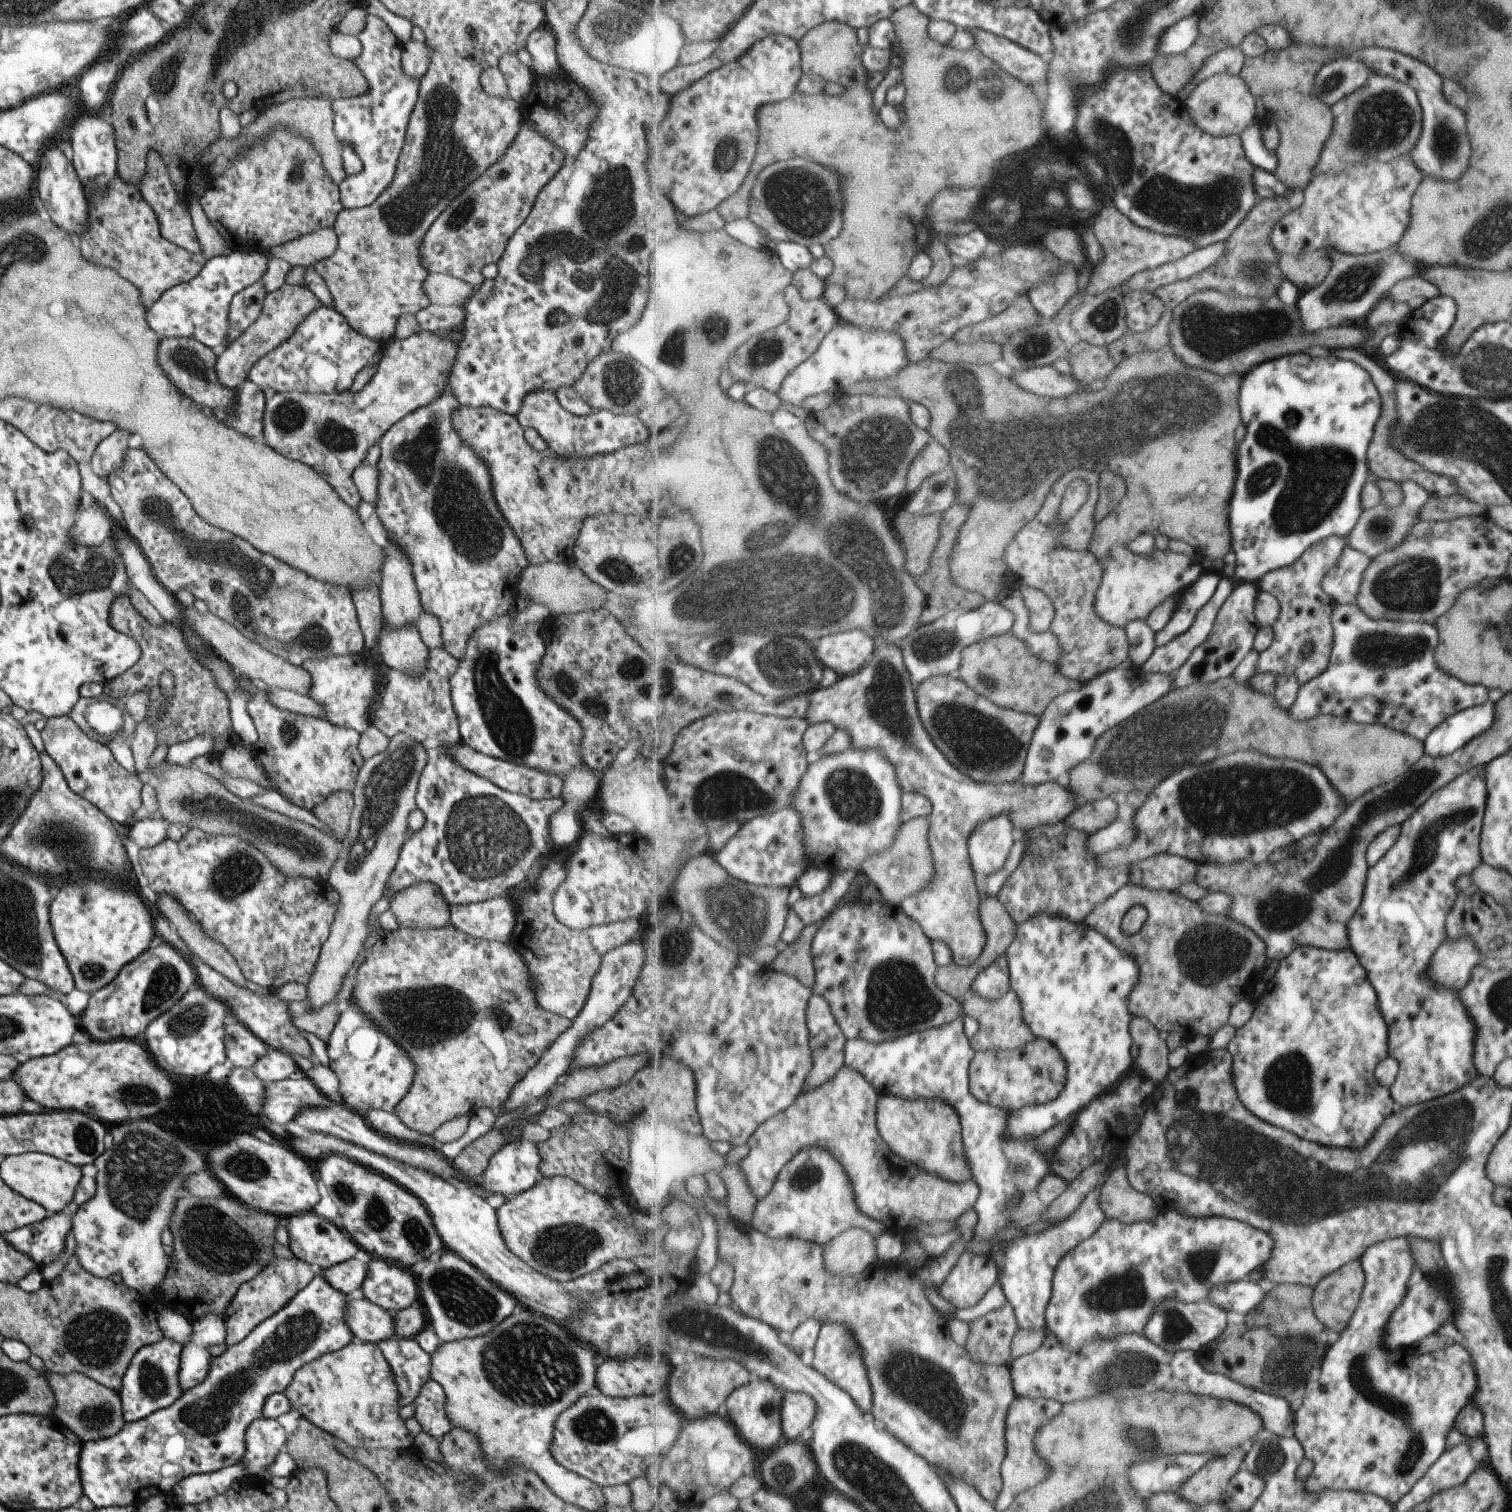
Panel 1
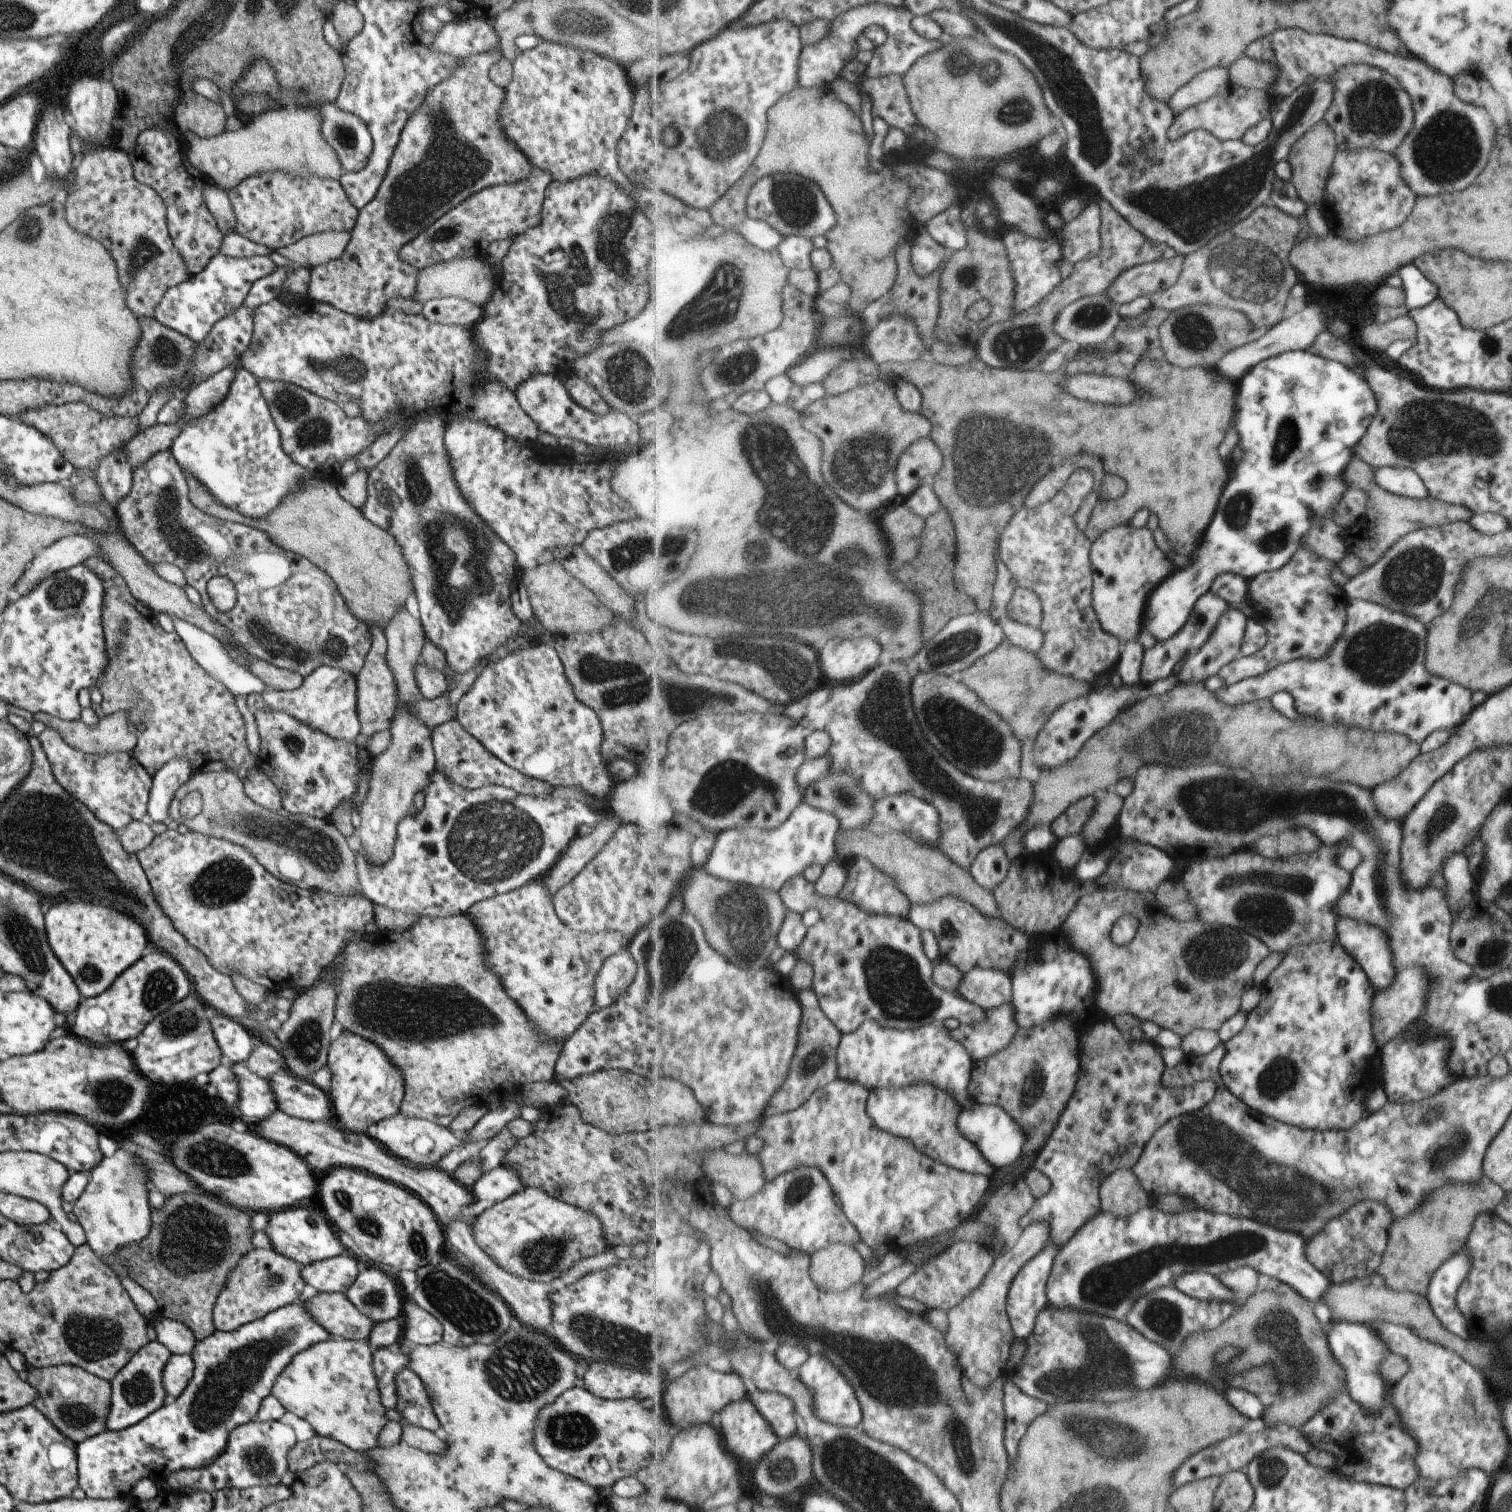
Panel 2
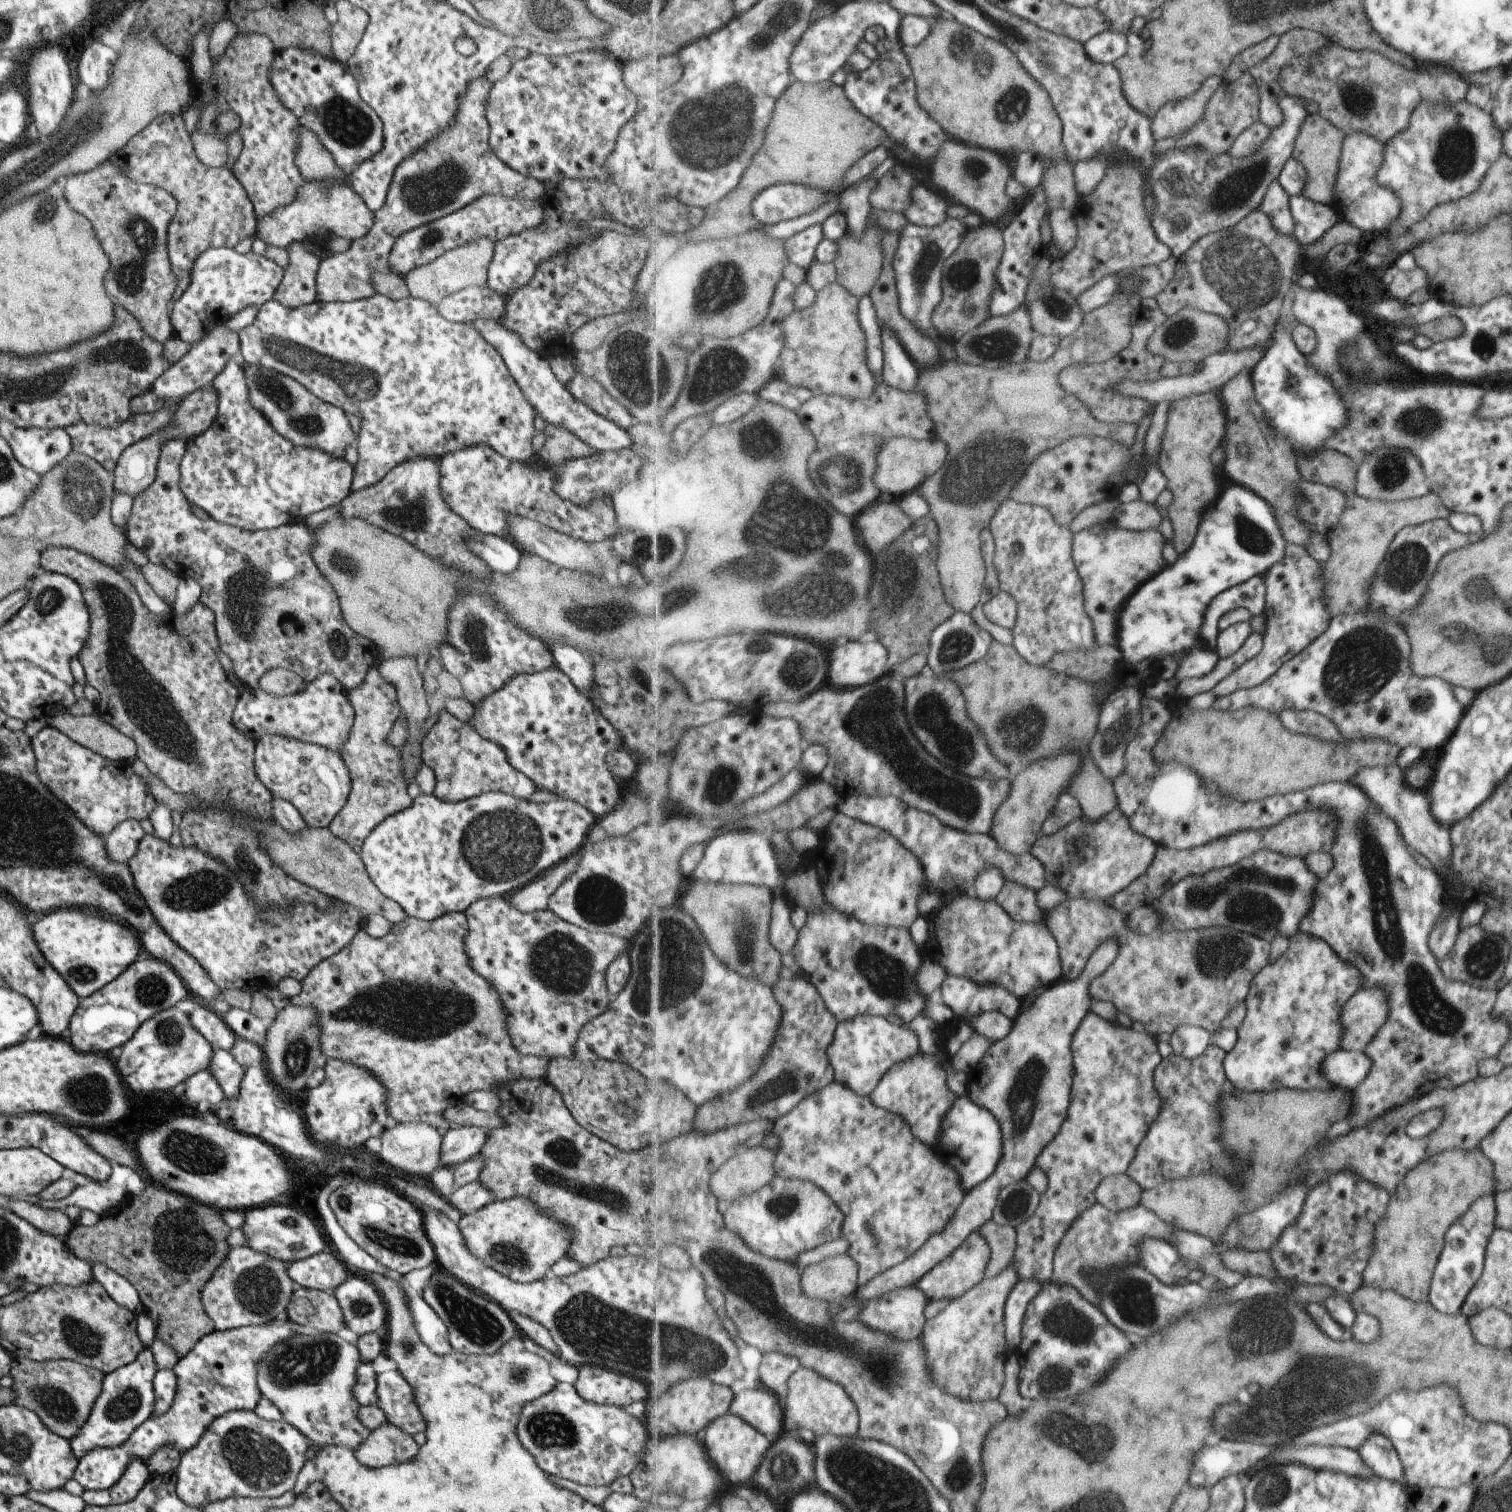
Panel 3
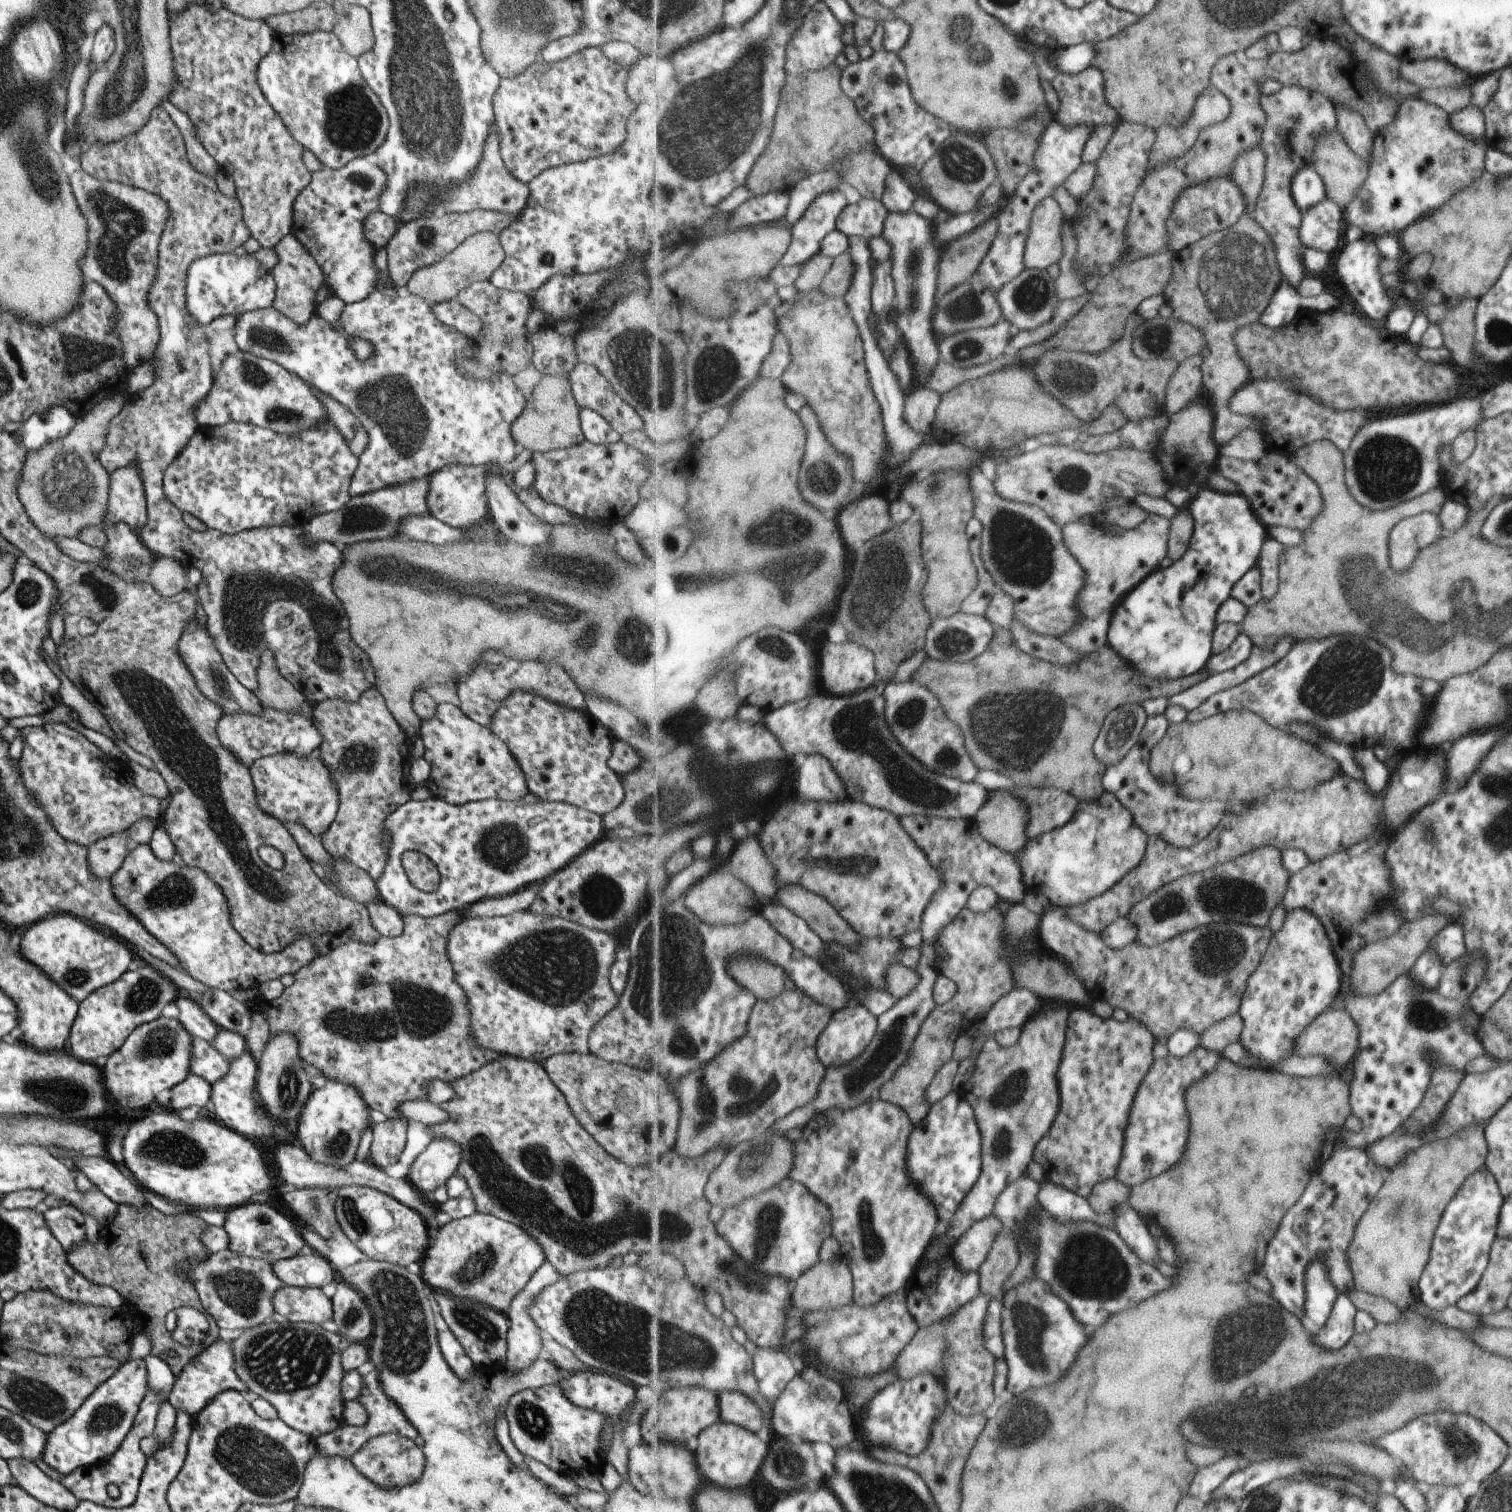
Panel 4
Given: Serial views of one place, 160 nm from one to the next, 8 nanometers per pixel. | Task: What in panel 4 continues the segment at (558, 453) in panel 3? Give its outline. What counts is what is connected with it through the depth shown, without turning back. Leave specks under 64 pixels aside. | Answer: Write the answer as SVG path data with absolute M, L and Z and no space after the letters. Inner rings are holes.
M557 374L541 375L522 408L519 417L511 424L511 436L517 442L518 450L525 449L531 453L543 454L571 448L584 439L579 426L578 407L571 396L568 378Z

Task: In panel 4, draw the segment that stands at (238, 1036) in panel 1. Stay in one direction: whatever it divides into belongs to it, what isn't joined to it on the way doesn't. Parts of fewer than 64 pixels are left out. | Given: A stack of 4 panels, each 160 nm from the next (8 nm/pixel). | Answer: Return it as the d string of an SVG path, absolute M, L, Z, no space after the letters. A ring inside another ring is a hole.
M179 992L174 1003L179 1011L179 1024L191 1037L205 1042L214 1040L218 1027L204 1014L196 999Z

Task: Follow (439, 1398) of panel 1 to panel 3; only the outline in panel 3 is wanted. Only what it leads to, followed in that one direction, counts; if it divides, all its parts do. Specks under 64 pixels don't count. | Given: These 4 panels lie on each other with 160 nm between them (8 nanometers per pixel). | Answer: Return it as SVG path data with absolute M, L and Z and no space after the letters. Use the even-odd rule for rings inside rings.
M379 1353L371 1362L373 1372L375 1372L375 1394L376 1404L386 1416L386 1422L393 1427L401 1429L409 1436L416 1432L424 1432L424 1420L416 1407L410 1386L400 1373L397 1372L396 1364L388 1359L384 1354Z

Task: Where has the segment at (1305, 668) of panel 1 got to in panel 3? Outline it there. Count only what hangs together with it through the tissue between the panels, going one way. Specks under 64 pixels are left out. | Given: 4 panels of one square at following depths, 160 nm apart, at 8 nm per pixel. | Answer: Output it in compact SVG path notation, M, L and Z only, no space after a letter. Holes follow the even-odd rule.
M1286 544L1285 556L1266 572L1266 632L1264 648L1255 658L1235 669L1226 679L1217 683L1212 692L1217 697L1227 696L1241 689L1263 684L1294 656L1304 651L1323 631L1329 627L1330 618L1326 605L1322 603L1320 562L1311 558L1304 546Z

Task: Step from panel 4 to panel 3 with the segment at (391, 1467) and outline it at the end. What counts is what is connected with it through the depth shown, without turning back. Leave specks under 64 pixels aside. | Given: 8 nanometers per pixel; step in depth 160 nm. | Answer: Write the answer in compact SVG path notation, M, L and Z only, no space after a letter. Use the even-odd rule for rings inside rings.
M385 1422L370 1431L352 1453L359 1464L378 1469L406 1463L417 1451L418 1446L412 1436Z

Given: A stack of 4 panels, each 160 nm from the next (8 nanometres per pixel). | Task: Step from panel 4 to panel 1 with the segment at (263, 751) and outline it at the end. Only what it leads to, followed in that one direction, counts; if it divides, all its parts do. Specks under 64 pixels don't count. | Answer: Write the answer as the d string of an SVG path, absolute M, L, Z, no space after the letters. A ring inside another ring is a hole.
M341 654L323 658L307 658L299 667L304 669L311 678L311 686L306 696L313 698L317 704L323 706L323 719L329 724L353 730L361 735L369 728L369 702L377 692L379 680L375 678L373 668L369 666L369 656L360 654Z

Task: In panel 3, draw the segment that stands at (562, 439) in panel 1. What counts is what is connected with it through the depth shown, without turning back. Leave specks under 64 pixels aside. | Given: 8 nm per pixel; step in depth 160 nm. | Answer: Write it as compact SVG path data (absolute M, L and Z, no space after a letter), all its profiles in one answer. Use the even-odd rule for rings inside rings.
M473 319L467 324L470 324L479 333L479 336L497 351L497 354L503 359L511 378L513 378L515 384L518 384L524 398L528 400L539 418L565 427L593 452L618 451L620 448L633 445L625 429L603 418L586 404L573 398L566 387L551 372L547 358L531 350L517 333L507 330L499 320Z

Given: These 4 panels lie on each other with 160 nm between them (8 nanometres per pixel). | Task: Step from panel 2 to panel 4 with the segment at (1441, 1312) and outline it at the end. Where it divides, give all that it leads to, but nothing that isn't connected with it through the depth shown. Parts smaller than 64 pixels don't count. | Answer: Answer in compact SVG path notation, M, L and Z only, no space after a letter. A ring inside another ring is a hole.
M1484 1168L1471 1174L1455 1192L1438 1224L1429 1262L1417 1280L1419 1301L1429 1310L1443 1310L1457 1303L1459 1298L1475 1289L1487 1266L1491 1244L1496 1238L1496 1225L1503 1199L1495 1180Z

